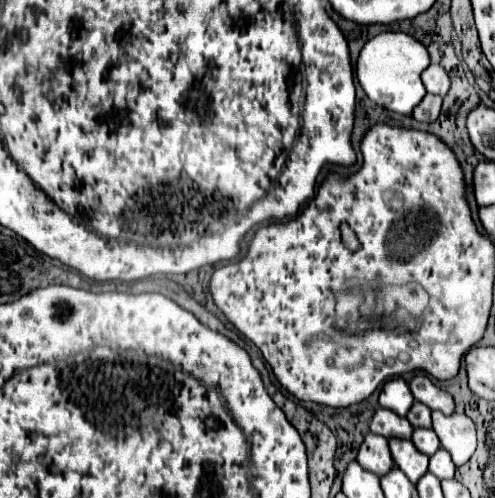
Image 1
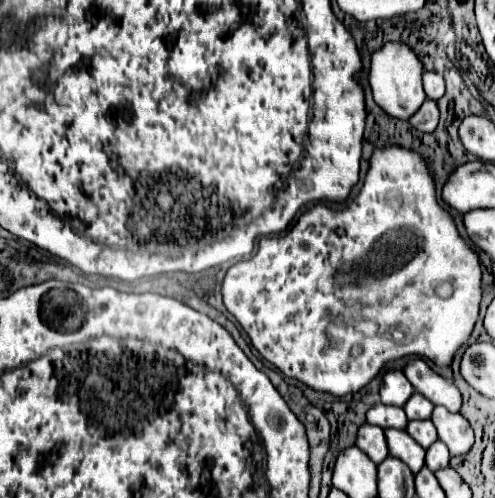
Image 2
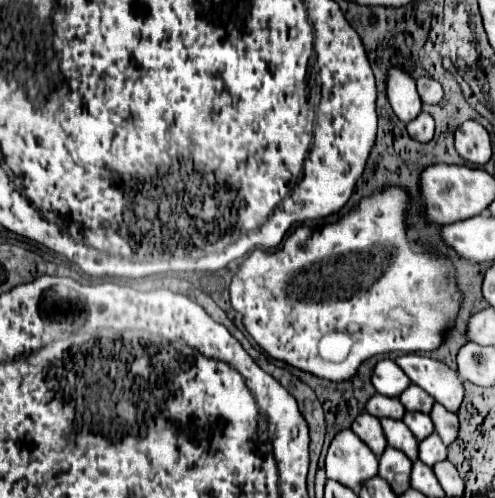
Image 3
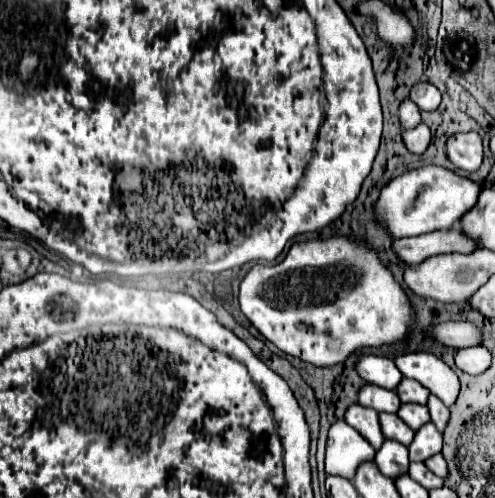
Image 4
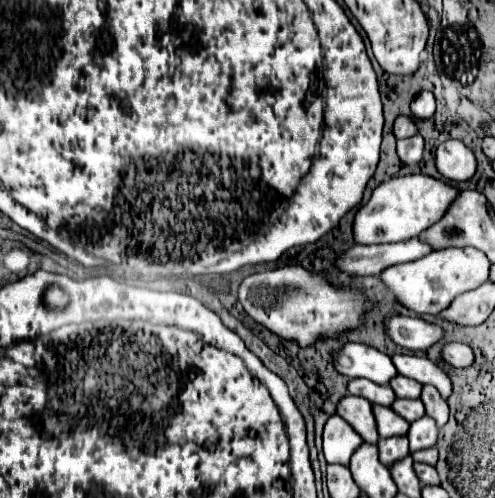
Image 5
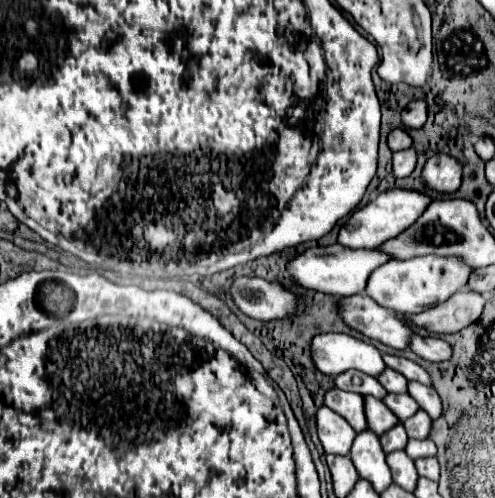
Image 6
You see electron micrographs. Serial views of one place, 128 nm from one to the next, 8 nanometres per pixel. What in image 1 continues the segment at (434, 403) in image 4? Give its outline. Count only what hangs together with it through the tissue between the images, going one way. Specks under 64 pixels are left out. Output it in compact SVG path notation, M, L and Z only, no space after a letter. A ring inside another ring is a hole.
M432 412L432 428L438 434L442 446L450 452L456 466L466 464L466 460L476 450L476 428L474 422L466 414L450 414L444 416L442 412Z

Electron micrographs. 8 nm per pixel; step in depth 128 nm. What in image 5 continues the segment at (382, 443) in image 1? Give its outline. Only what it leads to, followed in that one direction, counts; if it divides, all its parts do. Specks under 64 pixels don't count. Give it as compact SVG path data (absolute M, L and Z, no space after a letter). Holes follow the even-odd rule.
M344 396L336 412L362 436L364 442L378 442L378 432L376 432L376 422L372 416L372 404L360 396Z

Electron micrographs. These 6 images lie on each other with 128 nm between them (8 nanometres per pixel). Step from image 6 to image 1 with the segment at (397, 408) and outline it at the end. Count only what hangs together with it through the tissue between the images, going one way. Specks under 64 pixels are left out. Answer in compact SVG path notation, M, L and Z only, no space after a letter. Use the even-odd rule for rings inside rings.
M416 428L412 432L412 442L426 456L432 456L440 448L440 440L432 428Z

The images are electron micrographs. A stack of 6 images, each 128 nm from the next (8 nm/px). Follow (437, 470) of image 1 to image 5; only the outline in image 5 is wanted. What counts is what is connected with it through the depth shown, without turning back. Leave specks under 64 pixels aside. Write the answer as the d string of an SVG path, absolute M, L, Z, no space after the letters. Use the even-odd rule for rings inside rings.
M422 416L420 420L414 420L408 430L408 440L410 440L410 452L434 446L438 440L436 422L430 416Z

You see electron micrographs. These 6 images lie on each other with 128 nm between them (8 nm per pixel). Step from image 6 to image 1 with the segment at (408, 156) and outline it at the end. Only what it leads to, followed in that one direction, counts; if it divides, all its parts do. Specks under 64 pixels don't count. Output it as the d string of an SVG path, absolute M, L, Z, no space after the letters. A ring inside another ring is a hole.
M426 94L422 98L422 102L414 108L412 112L412 118L418 120L418 122L434 122L438 116L440 116L440 104L442 104L442 96L432 96L432 94Z

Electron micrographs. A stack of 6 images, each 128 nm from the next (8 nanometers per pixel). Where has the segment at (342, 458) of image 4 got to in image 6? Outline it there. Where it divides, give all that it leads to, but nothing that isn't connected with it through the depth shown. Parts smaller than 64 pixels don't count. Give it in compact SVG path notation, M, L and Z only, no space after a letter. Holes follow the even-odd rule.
M320 406L316 410L316 426L318 426L318 438L326 452L344 456L348 454L348 448L352 446L352 436L356 436L356 432L342 416L338 416L326 406Z

